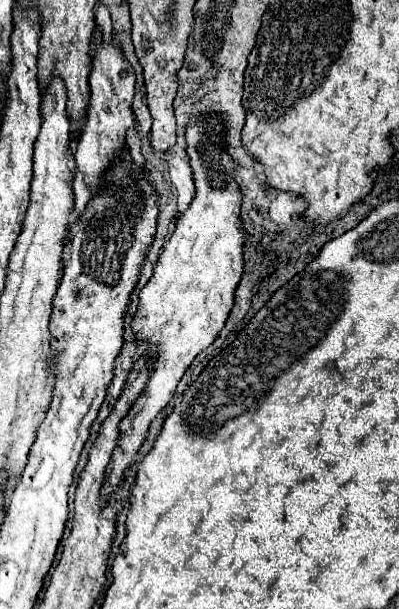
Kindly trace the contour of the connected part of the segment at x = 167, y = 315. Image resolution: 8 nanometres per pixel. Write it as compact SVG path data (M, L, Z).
M208 112L202 118L190 118L186 128L186 152L194 172L196 194L188 210L174 220L172 236L162 248L154 274L140 290L140 306L132 328L140 340L150 344L148 352L156 354L154 368L142 396L132 404L128 416L120 424L120 440L112 452L106 482L102 486L104 498L118 488L124 470L134 462L148 434L150 422L166 408L192 360L216 340L234 304L234 290L242 278L244 266L242 246L248 234L240 218L242 190L234 180L238 162L224 150L224 134L224 118L216 112Z

